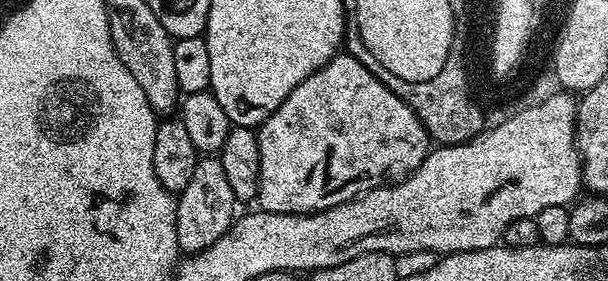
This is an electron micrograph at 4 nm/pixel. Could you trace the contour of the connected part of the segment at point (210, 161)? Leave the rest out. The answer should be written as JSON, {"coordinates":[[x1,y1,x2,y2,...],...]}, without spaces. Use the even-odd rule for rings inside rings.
{"coordinates":[[201,157,195,165,195,173,191,173,191,181,187,181,187,189,179,192,175,199,177,216,175,217,175,233,178,248,185,255,194,255,196,251,207,249,227,233,233,224,235,200,231,193,231,185,227,185,227,176,223,173,220,158]]}

